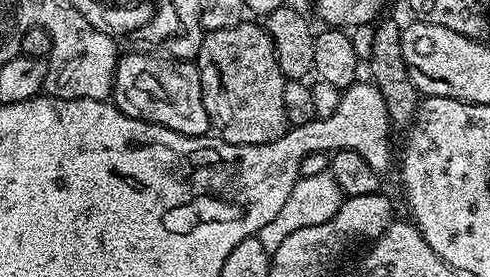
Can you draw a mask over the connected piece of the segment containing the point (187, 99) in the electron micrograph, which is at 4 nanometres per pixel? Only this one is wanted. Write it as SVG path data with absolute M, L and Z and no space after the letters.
M123 52L118 58L118 66L114 72L112 104L129 117L140 117L160 127L180 131L180 135L205 137L211 132L210 113L202 102L202 73L194 64L193 60L178 61L175 57L159 57L153 53Z

